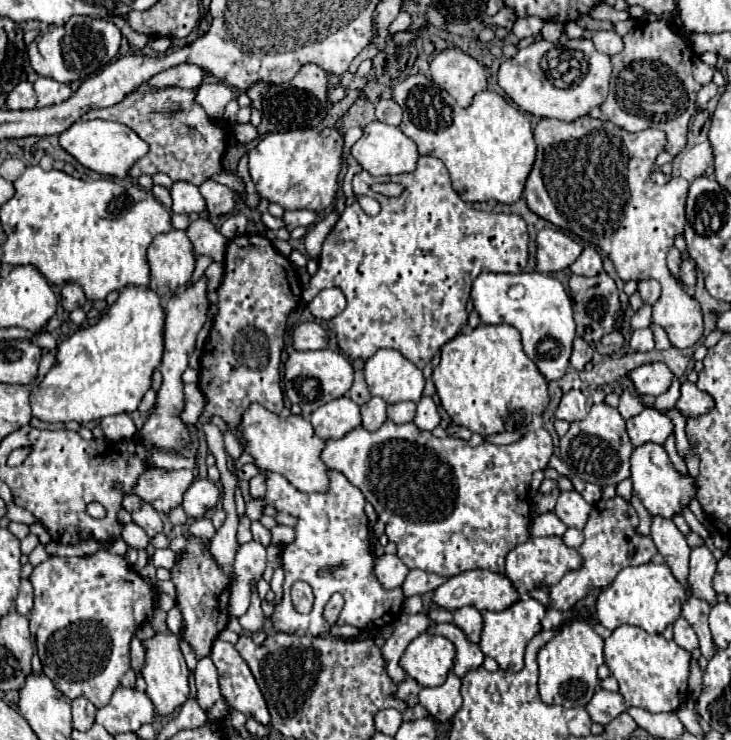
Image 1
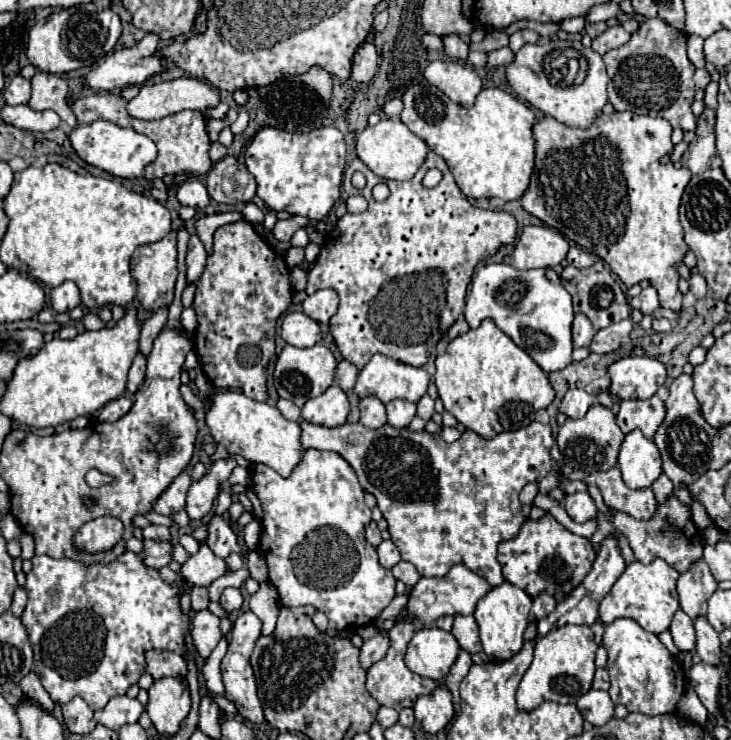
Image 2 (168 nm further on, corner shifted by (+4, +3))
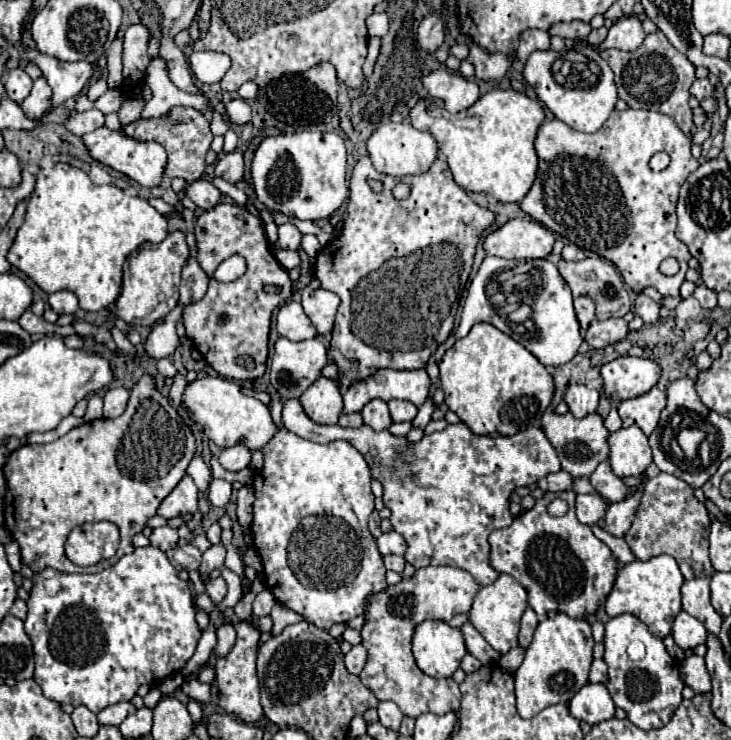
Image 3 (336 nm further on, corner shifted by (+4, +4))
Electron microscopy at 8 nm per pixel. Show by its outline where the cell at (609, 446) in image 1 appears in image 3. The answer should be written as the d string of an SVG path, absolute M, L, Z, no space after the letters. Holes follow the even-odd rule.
M544 413L542 415L542 429L544 429L548 441L558 451L558 459L562 463L562 469L574 477L588 477L598 467L598 463L606 461L610 455L610 449L608 449L610 431L604 427L604 419L598 413L590 413L582 419L574 419L570 413L566 413L566 415Z

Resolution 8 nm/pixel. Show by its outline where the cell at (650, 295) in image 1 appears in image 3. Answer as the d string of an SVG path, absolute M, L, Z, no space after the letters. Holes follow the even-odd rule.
M642 293L636 297L634 313L640 315L644 319L644 323L656 323L660 319L658 311L660 311L660 307L658 307L658 303L654 299L650 299L650 297L642 295Z

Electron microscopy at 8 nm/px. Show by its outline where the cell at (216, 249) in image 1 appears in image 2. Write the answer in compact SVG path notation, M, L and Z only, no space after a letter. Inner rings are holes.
M192 234L188 240L188 254L186 254L186 280L188 280L188 284L200 280L204 266L206 266L206 258L208 258L208 254L206 254L204 244L200 242L200 238L196 234Z

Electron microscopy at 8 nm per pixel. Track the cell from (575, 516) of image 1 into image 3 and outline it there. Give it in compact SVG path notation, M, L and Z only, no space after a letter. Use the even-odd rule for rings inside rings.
M576 495L576 517L584 525L594 525L604 517L606 503L598 495Z

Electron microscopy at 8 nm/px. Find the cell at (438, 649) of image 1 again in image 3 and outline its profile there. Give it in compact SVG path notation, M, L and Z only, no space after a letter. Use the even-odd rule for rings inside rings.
M424 621L412 637L412 653L422 673L430 677L450 677L466 655L460 629L448 627L444 621Z

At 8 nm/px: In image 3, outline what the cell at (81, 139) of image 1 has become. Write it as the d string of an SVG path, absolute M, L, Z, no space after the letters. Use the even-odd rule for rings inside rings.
M98 127L96 131L86 133L82 139L84 139L84 145L88 147L92 159L100 161L102 165L108 165L108 167L124 173L126 177L134 179L136 183L140 183L144 187L156 187L160 183L162 171L166 167L166 151L162 145L158 145L154 141L138 141L134 137L122 135L108 127Z

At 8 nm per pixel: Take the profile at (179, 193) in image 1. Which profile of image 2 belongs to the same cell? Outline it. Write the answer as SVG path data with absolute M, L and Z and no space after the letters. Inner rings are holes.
M196 178L186 180L184 184L178 186L178 200L182 206L192 206L196 210L204 210L210 204L210 196L208 196L206 186Z

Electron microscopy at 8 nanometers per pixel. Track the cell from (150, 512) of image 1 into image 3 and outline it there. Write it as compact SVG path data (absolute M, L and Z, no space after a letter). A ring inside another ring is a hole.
M158 527L158 529L154 529L152 531L152 535L150 535L150 543L152 543L152 547L158 547L158 549L162 549L162 551L168 551L168 549L172 549L172 547L176 547L176 543L178 543L178 533L176 533L176 529L172 529L172 527Z

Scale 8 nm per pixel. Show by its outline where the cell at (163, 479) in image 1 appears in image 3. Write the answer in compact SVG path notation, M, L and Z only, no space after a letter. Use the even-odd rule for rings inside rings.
M184 477L174 489L172 493L160 503L158 507L158 515L172 519L172 517L180 517L186 513L194 513L198 507L198 489L192 481L192 477Z

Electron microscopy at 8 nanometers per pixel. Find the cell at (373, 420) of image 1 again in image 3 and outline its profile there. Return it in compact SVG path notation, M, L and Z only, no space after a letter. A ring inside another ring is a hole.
M372 399L370 403L364 405L364 409L360 413L364 417L364 423L368 427L372 427L374 431L382 431L382 429L388 429L392 425L388 405L382 399Z

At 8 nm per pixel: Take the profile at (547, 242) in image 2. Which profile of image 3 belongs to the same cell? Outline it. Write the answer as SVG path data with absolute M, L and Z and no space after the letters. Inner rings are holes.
M512 219L484 239L484 249L504 259L546 259L554 243L556 235L542 223Z

